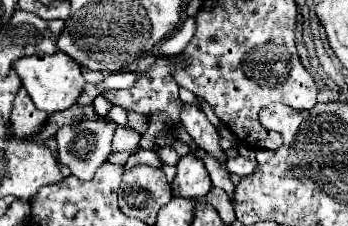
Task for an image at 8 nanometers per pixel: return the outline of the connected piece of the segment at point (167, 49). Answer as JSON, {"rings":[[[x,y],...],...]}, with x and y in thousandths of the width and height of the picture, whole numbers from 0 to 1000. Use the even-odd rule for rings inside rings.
{"rings":[[[540,75],[540,84],[517,111],[517,128],[511,128],[489,173],[477,173],[477,181],[466,190],[466,208],[448,226],[448,243],[506,243],[506,235],[523,235],[523,226],[540,208],[546,173],[557,164],[557,137],[563,137],[557,75]]]}

